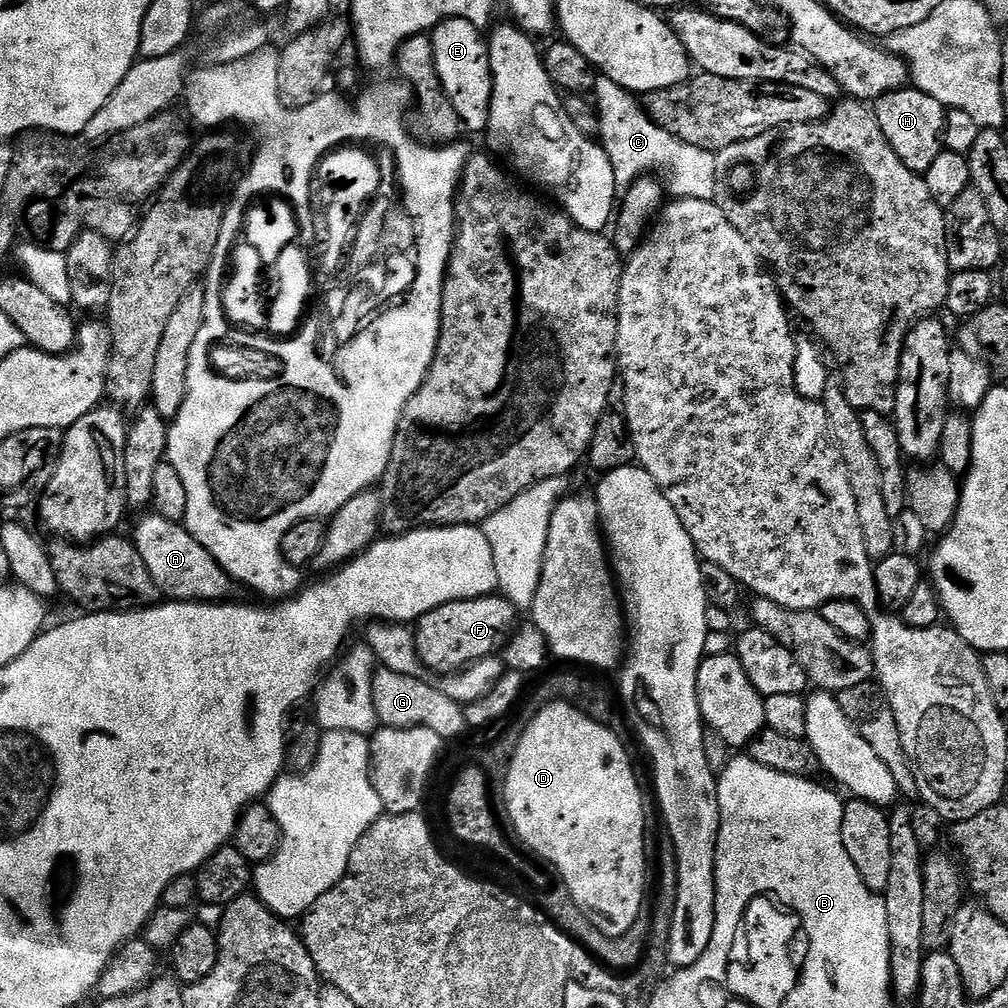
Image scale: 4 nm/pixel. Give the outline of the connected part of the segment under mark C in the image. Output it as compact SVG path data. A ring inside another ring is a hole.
M600 74L597 75L595 80L595 86L592 91L592 98L595 105L595 112L597 114L598 118L598 142L603 146L603 149L606 150L607 158L610 159L610 164L614 169L614 180L615 180L615 192L617 197L623 198L626 193L629 192L631 188L631 184L633 181L640 178L640 176L645 175L649 172L662 172L666 174L666 178L664 177L665 183L667 184L666 188L667 191L677 199L687 199L687 200L698 200L698 201L713 201L716 196L716 188L718 186L718 164L716 160L718 160L717 155L713 152L702 150L702 148L698 148L696 146L690 146L689 143L684 143L678 138L674 138L672 134L670 134L666 129L658 126L656 123L653 122L652 119L648 116L647 112L644 111L643 105L639 102L639 99L628 89L622 88L618 86L616 82L614 82L613 79L610 79L610 77Z

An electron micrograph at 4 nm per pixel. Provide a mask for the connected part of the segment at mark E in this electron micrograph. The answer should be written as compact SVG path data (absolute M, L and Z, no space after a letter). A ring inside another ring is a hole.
M455 16L444 20L431 29L430 35L434 46L434 66L438 70L438 78L444 87L446 98L454 110L458 110L458 118L465 129L472 132L487 133L490 122L490 106L492 105L492 67L488 53L488 41L485 33L480 33L475 23Z

